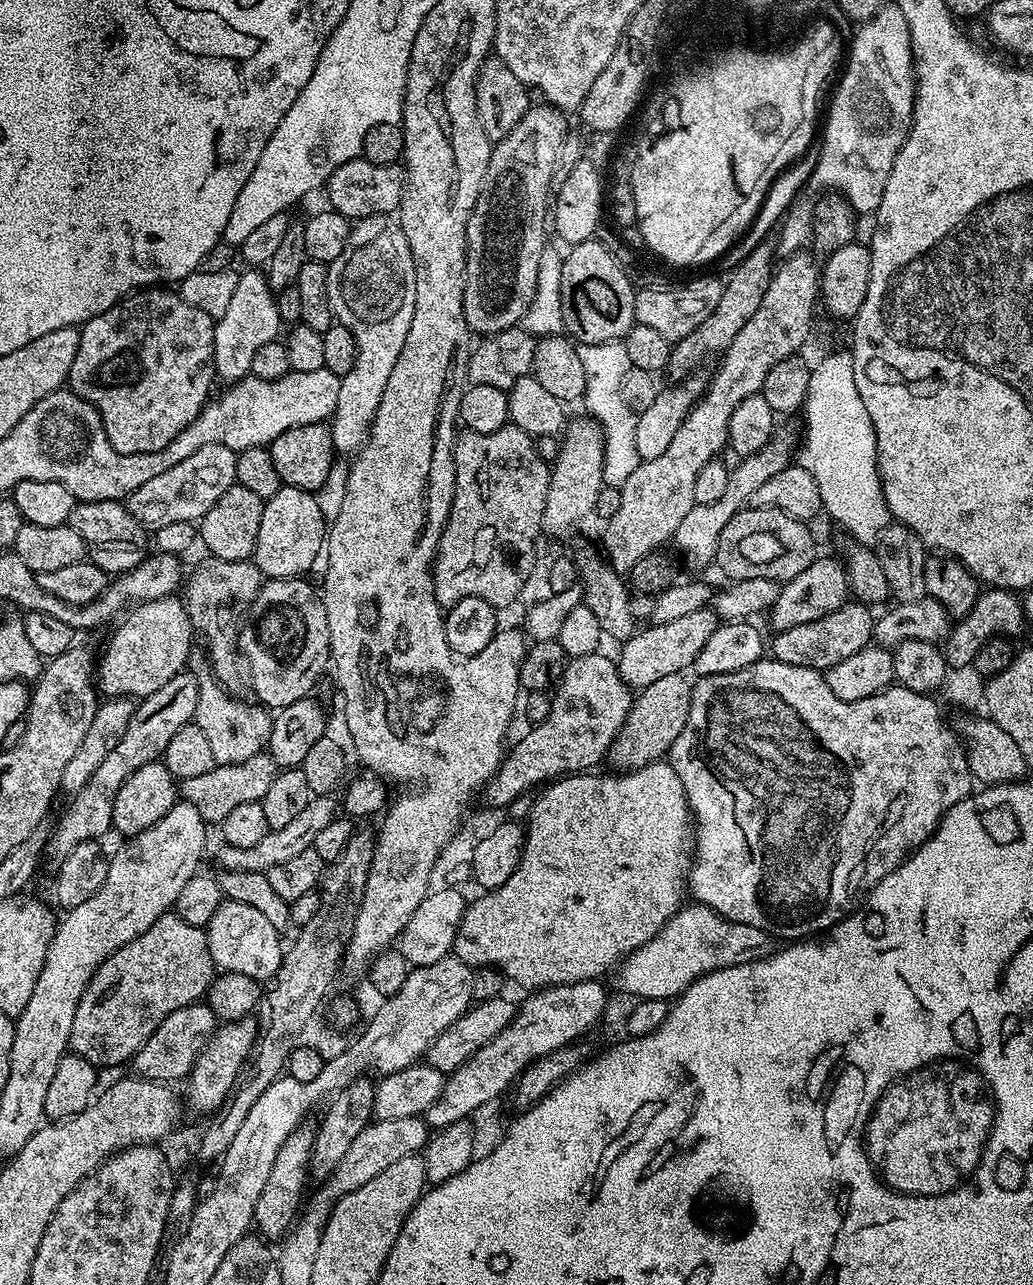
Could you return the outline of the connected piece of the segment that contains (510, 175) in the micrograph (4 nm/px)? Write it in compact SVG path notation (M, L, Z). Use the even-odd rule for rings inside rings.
M547 102L539 103L533 103L528 107L526 114L522 114L522 122L518 122L518 126L514 126L514 130L510 130L510 134L506 134L506 138L495 141L490 154L490 166L486 170L486 178L482 182L482 190L478 194L478 202L474 202L474 210L470 214L466 226L468 249L466 250L466 278L464 279L464 313L466 314L469 332L480 338L493 336L507 328L517 327L522 317L527 314L528 307L534 302L534 292L538 290L538 264L542 262L542 254L546 247L544 223L547 220L549 223L550 220L550 193L554 188L551 184L551 178L554 174L555 162L558 161L558 150L562 150L562 142L570 134L570 128L568 128L569 117Z

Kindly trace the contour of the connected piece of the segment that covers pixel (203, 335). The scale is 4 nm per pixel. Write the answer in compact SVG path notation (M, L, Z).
M149 286L143 290L137 290L125 296L114 306L110 306L110 310L90 318L80 328L78 354L74 354L74 366L70 366L70 374L66 381L67 387L95 408L104 427L104 436L108 439L109 446L114 450L118 450L122 454L161 452L171 440L178 438L178 434L182 434L182 430L186 430L186 426L190 426L190 422L199 418L200 411L204 409L204 405L213 395L212 380L217 379L216 367L214 366L215 329L216 321L213 316L206 314L206 310L198 310L198 306L190 306L190 302L181 298L179 291L169 290L164 286Z

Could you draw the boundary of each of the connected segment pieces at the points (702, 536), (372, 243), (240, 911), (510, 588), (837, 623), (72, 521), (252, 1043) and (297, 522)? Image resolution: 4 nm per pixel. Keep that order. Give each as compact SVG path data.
M773 435L772 440L766 442L766 446L762 446L762 450L743 457L737 463L740 465L729 471L726 494L722 494L722 498L717 504L696 503L690 510L690 514L686 514L686 518L682 518L682 523L678 525L674 537L674 545L676 544L677 550L684 555L684 560L690 567L704 568L707 564L711 565L715 561L718 538L722 534L723 528L726 527L726 522L730 522L730 518L734 518L734 514L751 501L753 494L769 478L774 478L774 474L778 474L778 470L786 470L793 463L792 440L788 436L780 435Z
M391 215L371 216L352 224L346 250L342 250L342 254L338 254L338 258L334 258L328 265L326 294L330 294L330 310L335 323L346 326L346 330L354 334L354 342L358 346L358 354L354 358L350 374L340 377L338 406L330 420L332 441L337 453L356 454L365 447L368 431L372 429L374 414L378 410L378 402L382 402L382 390L386 390L386 382L394 371L394 362L398 362L398 354L402 354L402 346L406 346L406 334L410 334L410 322L414 318L414 258L410 254L410 242L406 242L406 234Z
M225 898L218 910L214 910L206 931L210 956L220 972L246 974L246 978L267 982L278 970L286 951L285 945L280 945L281 933L254 906L246 906L246 902Z
M511 422L494 430L490 434L478 434L467 430L461 431L456 437L456 446L452 450L452 461L456 471L456 485L454 486L454 498L452 508L448 511L448 521L440 535L440 541L436 547L436 559L432 562L432 581L434 582L434 594L436 601L445 609L453 608L462 598L482 598L490 602L493 608L503 610L507 604L512 604L520 596L524 583L532 576L532 567L536 564L536 543L542 537L544 526L544 511L546 510L546 494L548 493L548 478L550 475L549 461L543 460L536 449L536 441L526 430Z
M849 602L834 610L834 614L826 614L826 618L806 622L806 626L794 626L785 632L776 632L770 640L771 659L817 670L838 666L842 658L850 658L850 654L858 654L858 650L873 643L873 623L874 612L869 605Z
M86 500L72 507L68 523L84 540L89 561L109 576L117 576L137 568L147 557L147 531L119 500Z
M247 1016L235 1022L224 1022L216 1029L216 1033L208 1040L208 1045L194 1062L190 1075L187 1077L188 1100L196 1112L215 1113L223 1109L228 1093L232 1091L234 1082L240 1073L240 1067L256 1047L258 1039L258 1024L252 1016Z
M281 486L278 494L264 501L262 526L258 526L258 542L254 563L261 577L273 580L300 578L312 568L316 559L321 559L326 544L326 520L317 497L301 488Z

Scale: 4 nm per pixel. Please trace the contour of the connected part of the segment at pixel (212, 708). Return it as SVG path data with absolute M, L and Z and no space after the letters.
M193 654L188 658L188 668L198 682L198 706L194 722L210 742L217 764L237 764L254 758L254 754L268 747L273 713L259 702L247 704L244 700L232 700L227 687L216 679L203 655Z

